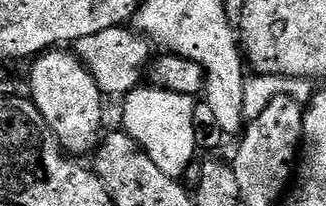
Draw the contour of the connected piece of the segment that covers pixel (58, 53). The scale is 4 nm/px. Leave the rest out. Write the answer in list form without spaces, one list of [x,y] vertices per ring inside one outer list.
[[[54,48],[38,57],[29,70],[28,97],[39,108],[43,120],[61,141],[62,151],[69,156],[92,155],[102,137],[101,117],[105,110],[101,107],[103,95],[95,84],[91,72],[78,60],[76,53],[65,48]]]

